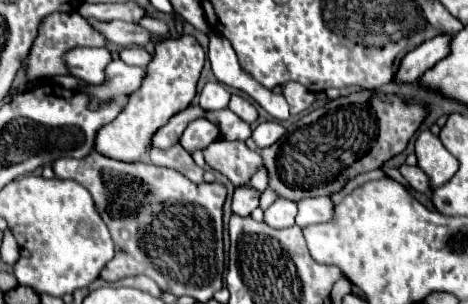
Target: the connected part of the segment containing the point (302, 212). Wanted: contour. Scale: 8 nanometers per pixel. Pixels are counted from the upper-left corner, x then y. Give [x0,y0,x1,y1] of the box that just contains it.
[296,197,332,227]

